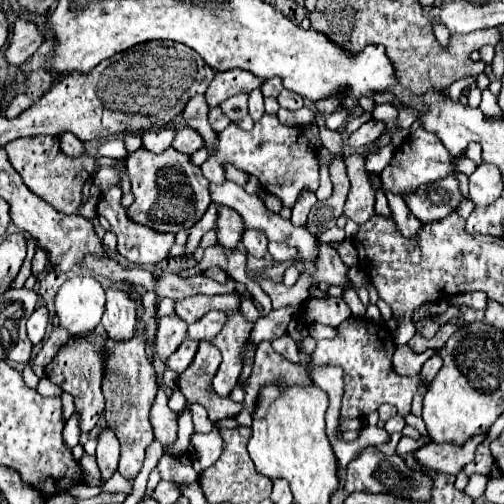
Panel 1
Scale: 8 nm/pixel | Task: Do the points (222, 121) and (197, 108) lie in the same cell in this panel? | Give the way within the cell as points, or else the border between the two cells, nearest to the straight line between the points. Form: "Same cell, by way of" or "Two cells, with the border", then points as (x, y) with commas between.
Two cells, with the border (211, 108), (208, 113), (208, 121), (210, 122), (212, 129), (217, 134)

